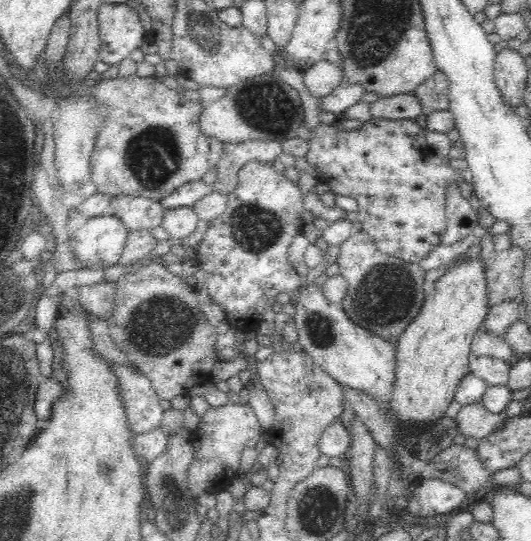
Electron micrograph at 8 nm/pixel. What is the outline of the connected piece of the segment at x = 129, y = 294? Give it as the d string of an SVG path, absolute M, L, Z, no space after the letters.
M151 264L134 275L125 275L116 280L114 307L106 322L112 341L151 380L160 401L172 401L179 395L187 395L195 385L209 383L211 370L218 360L215 341L217 332L203 315L197 301L198 288L185 283L184 278L172 274L164 265Z

